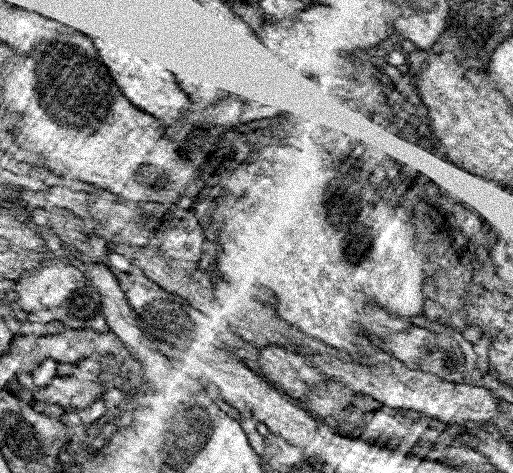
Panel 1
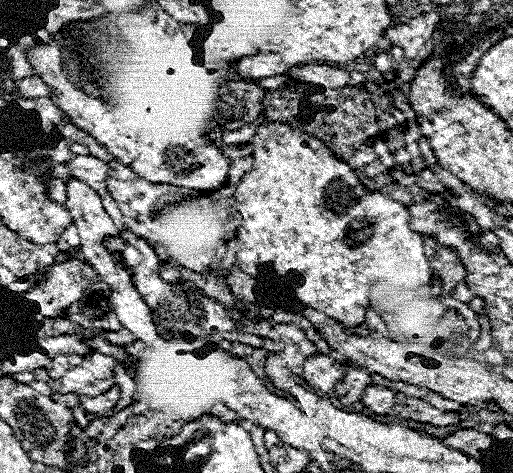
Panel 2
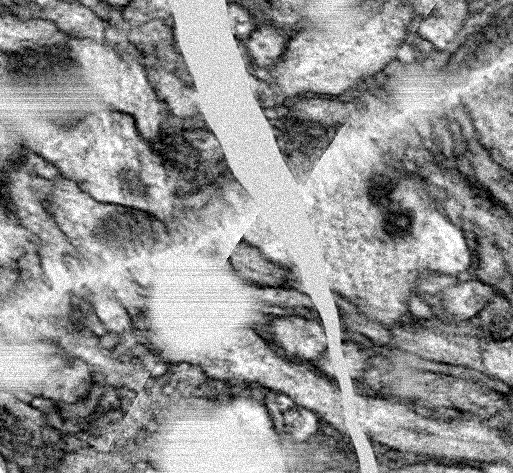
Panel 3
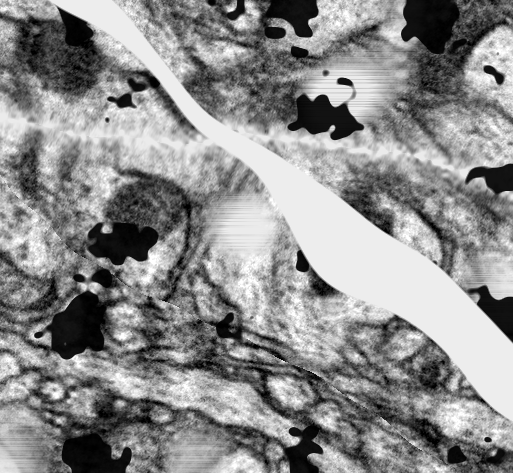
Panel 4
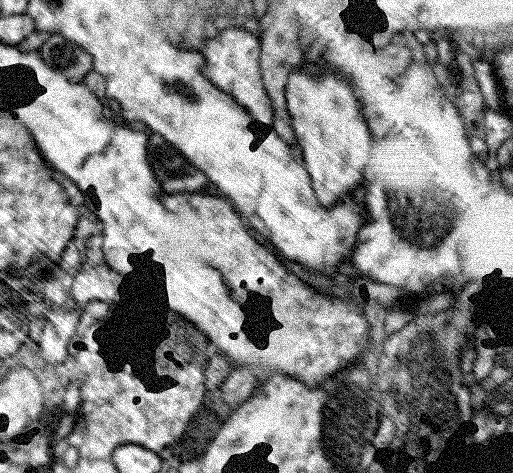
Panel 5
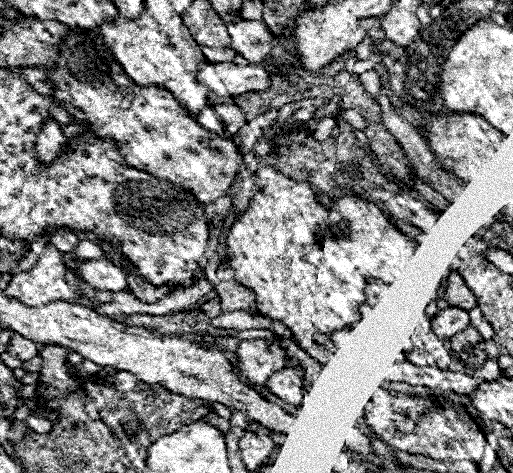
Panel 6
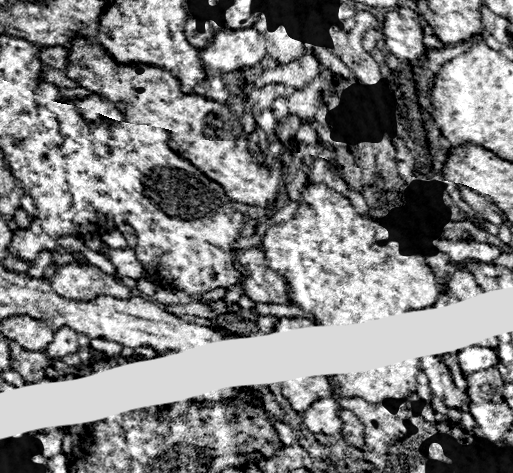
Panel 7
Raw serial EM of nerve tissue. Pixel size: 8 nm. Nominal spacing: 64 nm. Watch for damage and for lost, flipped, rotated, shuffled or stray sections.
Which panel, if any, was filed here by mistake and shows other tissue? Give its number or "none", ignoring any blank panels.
5

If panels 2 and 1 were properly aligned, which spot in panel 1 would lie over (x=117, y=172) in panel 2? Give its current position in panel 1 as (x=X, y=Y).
(x=95, y=196)

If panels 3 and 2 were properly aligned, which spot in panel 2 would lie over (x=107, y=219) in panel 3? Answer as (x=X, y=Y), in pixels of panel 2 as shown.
(x=155, y=199)

